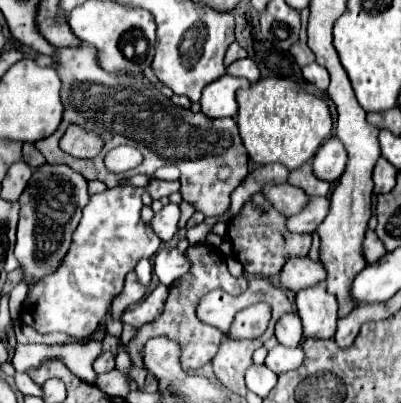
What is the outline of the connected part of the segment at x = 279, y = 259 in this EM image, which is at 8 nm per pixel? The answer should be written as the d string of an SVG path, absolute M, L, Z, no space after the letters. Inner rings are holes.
M258 191L256 195L252 195L252 199L248 203L244 203L240 213L228 221L228 237L232 241L238 261L244 265L244 271L248 275L260 275L260 277L270 279L282 271L284 263L290 257L308 255L312 237L288 231L284 219L286 219L284 215L274 213L272 203L268 203L268 199L264 199L264 195Z

